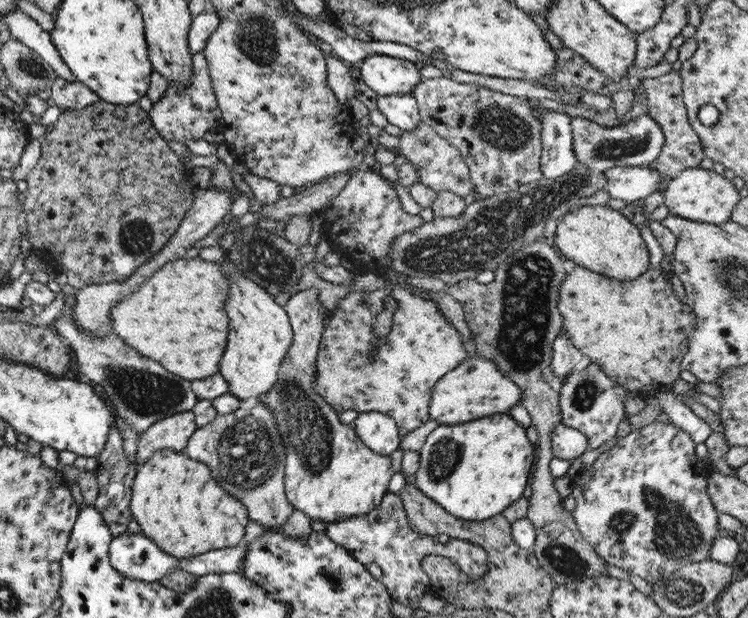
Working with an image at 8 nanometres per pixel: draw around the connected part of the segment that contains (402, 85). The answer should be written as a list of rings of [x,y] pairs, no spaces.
[[[367,56],[355,66],[354,73],[359,84],[367,86],[373,97],[397,94],[411,95],[418,84],[417,82],[421,79],[419,70],[415,68],[413,62],[391,56]]]

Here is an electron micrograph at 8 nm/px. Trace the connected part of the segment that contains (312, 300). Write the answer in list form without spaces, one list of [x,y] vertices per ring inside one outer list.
[[[311,287],[293,292],[287,299],[283,310],[289,320],[293,340],[280,362],[285,364],[287,373],[278,386],[273,383],[256,401],[271,410],[277,432],[285,444],[283,486],[287,502],[311,521],[326,525],[362,516],[378,506],[387,492],[391,475],[400,470],[403,451],[398,448],[391,456],[375,454],[359,440],[353,428],[339,421],[335,409],[315,393],[315,356],[324,329],[318,292]]]

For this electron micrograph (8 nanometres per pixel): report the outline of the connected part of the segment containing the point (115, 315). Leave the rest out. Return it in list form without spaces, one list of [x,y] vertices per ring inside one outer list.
[[[196,258],[173,259],[149,275],[139,286],[127,293],[123,300],[110,307],[111,333],[119,336],[127,346],[159,362],[165,370],[185,380],[201,380],[218,371],[219,360],[225,348],[227,316],[223,312],[223,298],[227,278],[214,262]]]

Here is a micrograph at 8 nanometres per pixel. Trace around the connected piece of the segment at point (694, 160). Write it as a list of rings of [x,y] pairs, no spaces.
[[[671,70],[656,78],[644,78],[641,82],[647,94],[647,113],[661,127],[661,133],[663,133],[661,150],[657,158],[648,165],[648,168],[657,172],[660,184],[664,186],[667,184],[667,180],[675,178],[679,172],[699,166],[702,158],[704,158],[702,146],[698,134],[688,123],[686,109],[681,97],[679,74]]]

